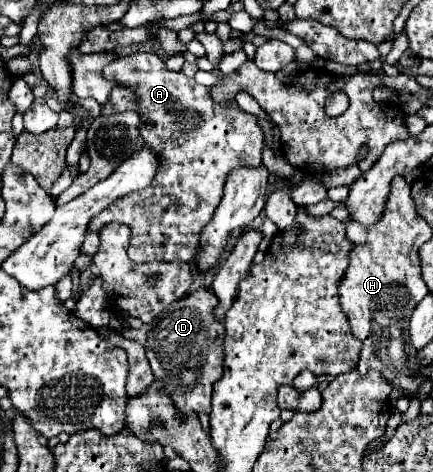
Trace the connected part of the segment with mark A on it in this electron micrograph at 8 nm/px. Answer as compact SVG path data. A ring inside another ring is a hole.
M136 52L118 58L104 72L108 78L116 78L118 84L136 92L144 144L156 148L160 154L160 170L152 186L116 200L90 222L90 230L100 232L108 224L126 224L132 230L130 260L194 264L200 230L220 204L228 174L238 166L262 164L264 136L258 118L240 110L236 102L232 106L216 106L208 98L206 86L168 70L164 60L154 52Z

